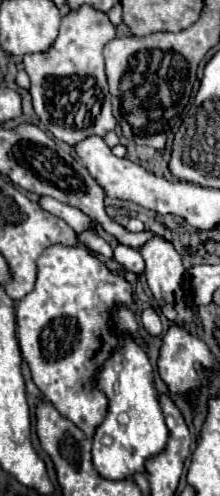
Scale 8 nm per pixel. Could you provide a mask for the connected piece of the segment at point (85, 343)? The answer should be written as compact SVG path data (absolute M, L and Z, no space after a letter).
M54 244L46 248L38 258L38 280L34 290L18 302L16 310L16 326L18 326L18 342L20 350L30 366L32 382L40 390L42 398L52 402L60 416L66 416L74 422L88 438L94 438L98 424L102 424L106 416L108 402L106 394L96 386L96 374L102 364L124 344L124 338L114 332L112 314L118 306L130 308L132 286L124 276L112 274L96 256L88 254L84 246L60 246Z

